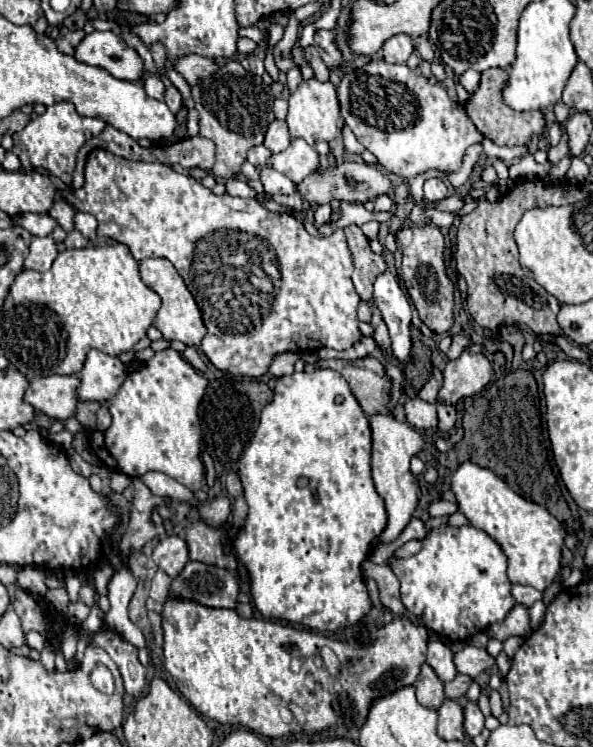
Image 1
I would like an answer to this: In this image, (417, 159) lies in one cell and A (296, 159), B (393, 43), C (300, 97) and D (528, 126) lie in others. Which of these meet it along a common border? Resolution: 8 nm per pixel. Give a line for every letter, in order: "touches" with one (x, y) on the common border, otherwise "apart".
A: apart
B: touches (390, 62)
C: touches (338, 101)
D: touches (473, 122)

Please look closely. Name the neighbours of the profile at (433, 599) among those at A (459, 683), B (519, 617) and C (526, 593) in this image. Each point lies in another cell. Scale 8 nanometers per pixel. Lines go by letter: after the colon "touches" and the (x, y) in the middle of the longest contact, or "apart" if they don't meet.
A: apart
B: touches (500, 620)
C: touches (511, 594)

